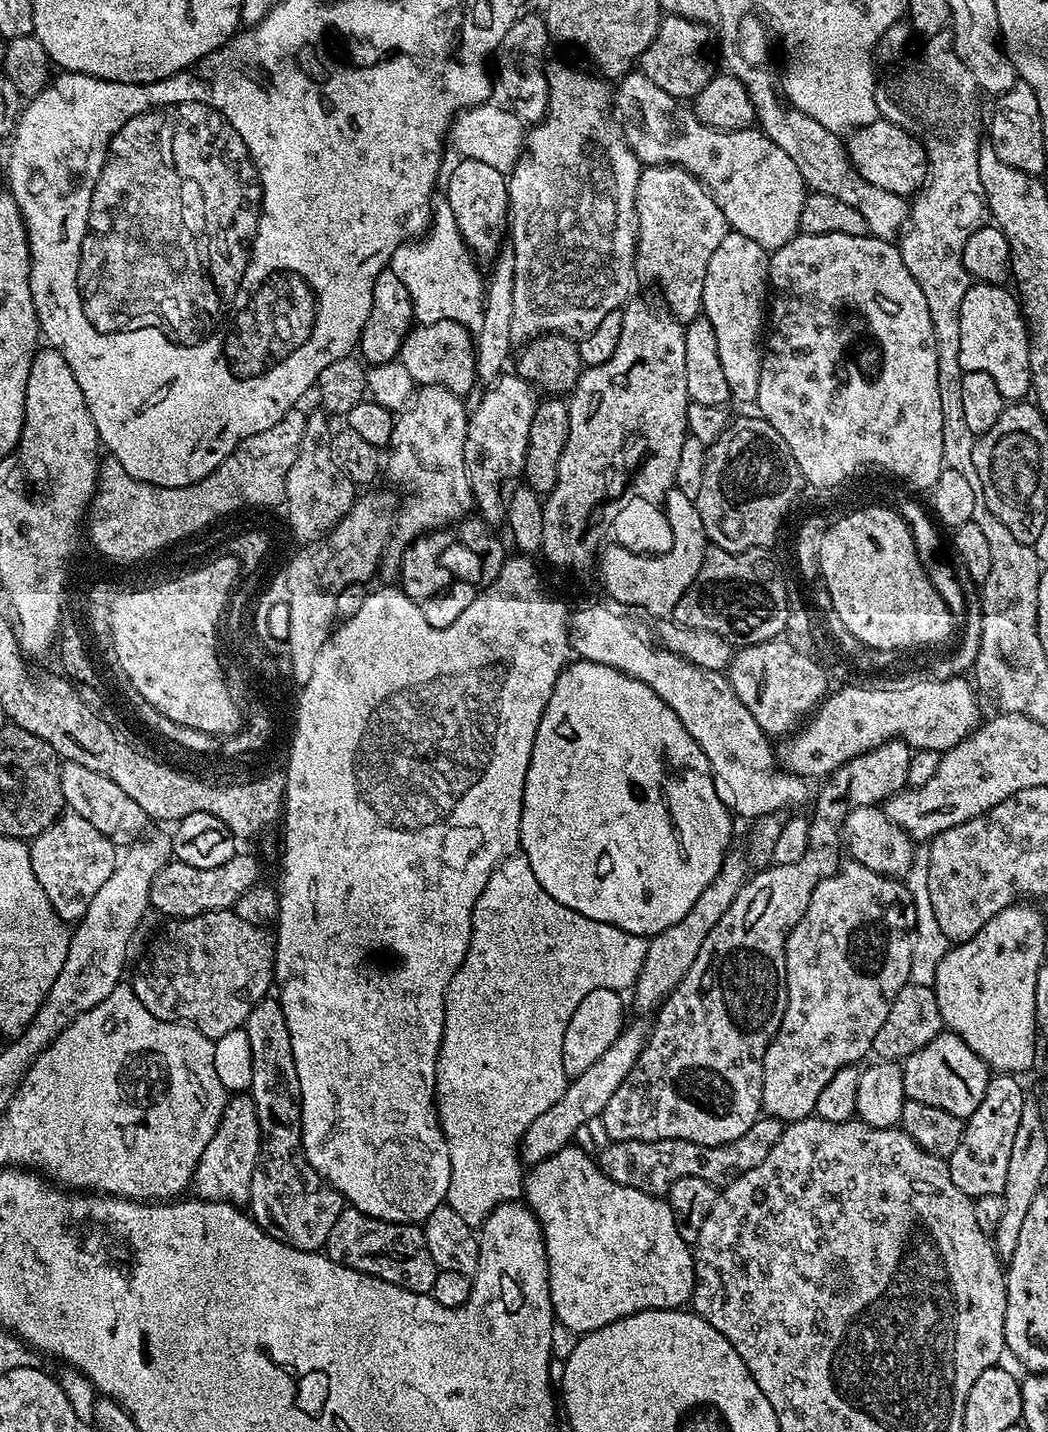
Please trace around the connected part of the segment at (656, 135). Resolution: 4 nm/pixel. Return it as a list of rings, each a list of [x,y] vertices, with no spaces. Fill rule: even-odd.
[[[633,70],[619,79],[613,95],[613,107],[622,116],[625,141],[643,165],[674,164],[691,173],[708,190],[715,204],[722,210],[729,227],[754,240],[767,252],[780,249],[799,233],[802,206],[808,195],[808,187],[802,172],[790,154],[773,142],[760,129],[740,128],[738,131],[719,132],[698,119],[695,111],[667,94],[660,86],[650,82],[643,72]]]

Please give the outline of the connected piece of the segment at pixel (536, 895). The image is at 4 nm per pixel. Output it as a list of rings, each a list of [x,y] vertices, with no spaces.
[[[523,854],[507,856],[490,874],[482,894],[478,894],[478,902],[474,902],[468,953],[444,992],[444,1029],[440,1053],[436,1059],[436,1119],[440,1122],[446,1146],[450,1150],[450,1186],[446,1204],[460,1215],[462,1222],[466,1222],[474,1230],[479,1229],[484,1219],[500,1204],[519,1201],[524,1195],[522,1161],[518,1155],[521,1141],[526,1130],[530,1130],[530,1122],[546,1114],[546,1110],[550,1110],[550,1106],[554,1106],[554,1102],[558,1102],[568,1089],[570,1077],[562,1066],[562,1038],[566,1035],[570,1014],[578,1010],[578,1002],[582,1002],[586,994],[601,990],[631,989],[640,977],[640,971],[646,962],[647,949],[648,940],[645,937],[618,930],[618,926],[610,926],[606,922],[594,922],[594,918],[586,918],[570,910],[570,906],[554,902],[554,898],[550,898],[550,894],[542,890],[542,882],[534,878],[534,870],[530,870],[530,862]]]

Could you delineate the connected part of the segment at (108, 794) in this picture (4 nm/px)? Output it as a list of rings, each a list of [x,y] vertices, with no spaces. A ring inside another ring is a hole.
[[[66,760],[61,763],[60,777],[65,805],[86,818],[90,826],[102,830],[111,844],[131,846],[149,831],[150,821],[142,806],[138,806],[138,802],[134,802],[134,798],[125,794],[115,782],[110,782],[110,778],[98,774],[98,770],[89,770],[86,766],[78,766],[78,762]]]

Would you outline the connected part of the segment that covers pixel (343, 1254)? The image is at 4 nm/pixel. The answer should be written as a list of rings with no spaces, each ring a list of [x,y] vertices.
[[[345,1206],[342,1214],[338,1214],[338,1222],[334,1222],[331,1228],[330,1238],[326,1238],[324,1248],[334,1263],[374,1278],[382,1278],[394,1286],[402,1286],[408,1292],[428,1294],[434,1286],[438,1269],[434,1258],[430,1258],[424,1229],[420,1224],[395,1224]]]

